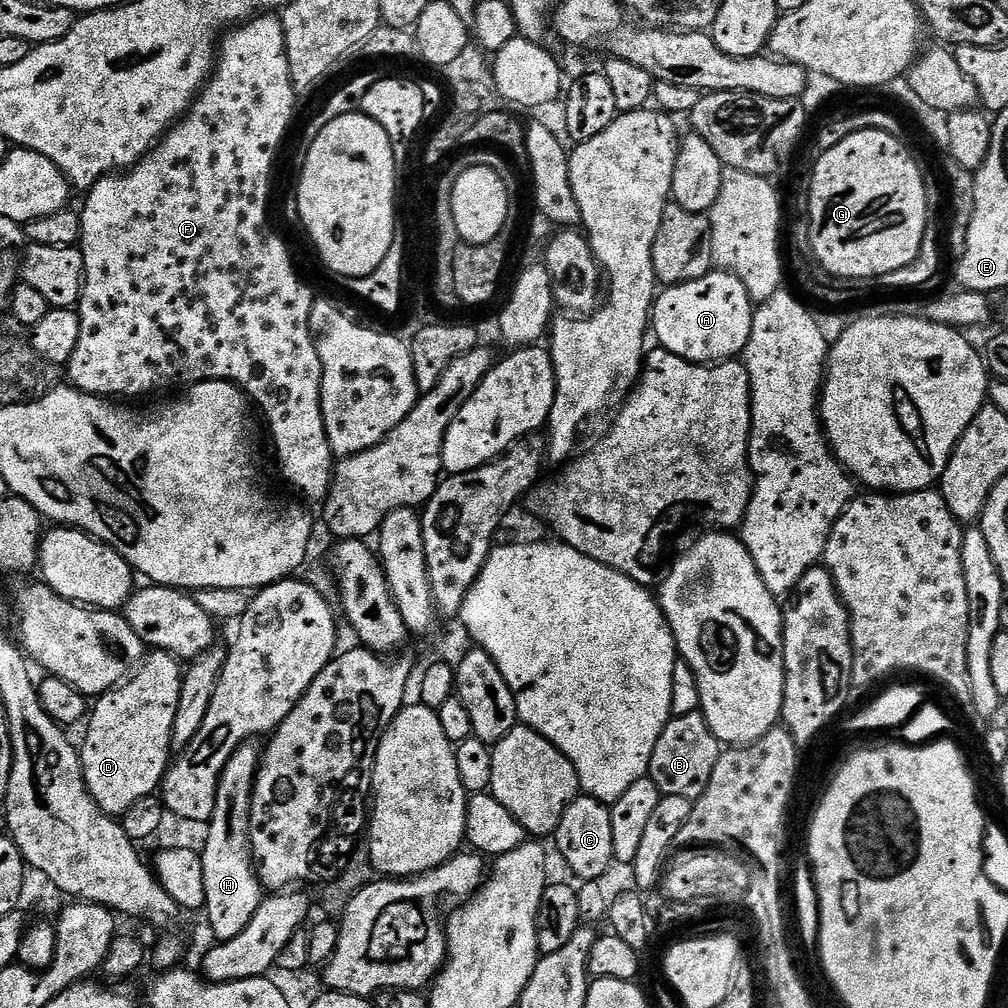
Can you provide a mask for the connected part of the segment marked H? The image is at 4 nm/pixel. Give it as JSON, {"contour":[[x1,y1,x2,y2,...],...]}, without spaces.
{"contour":[[245,742,236,749,220,775,216,801,209,826,209,837,202,860,202,877,205,878,205,904,203,911,208,912,208,924,216,935,217,941,238,938,254,918,258,906,266,899,265,889,260,887,256,870,252,863,252,849,248,834,248,813,251,811,252,784,260,769,262,755,255,743]]}

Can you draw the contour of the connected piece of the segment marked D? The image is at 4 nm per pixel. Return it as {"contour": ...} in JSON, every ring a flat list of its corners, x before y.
{"contour":[[152,650,129,675,91,705,88,733,79,745,85,784,94,802,106,815,123,816,138,798,153,795,163,785,170,767,174,714,182,690,181,661,169,652]]}

